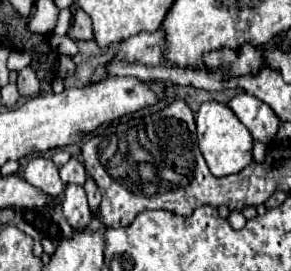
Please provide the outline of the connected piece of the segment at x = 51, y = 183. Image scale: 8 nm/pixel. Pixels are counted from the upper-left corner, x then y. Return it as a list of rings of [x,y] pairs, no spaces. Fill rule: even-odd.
[[[35,157],[35,159],[31,159],[31,161],[27,163],[25,171],[23,171],[23,177],[25,177],[31,185],[43,189],[45,193],[49,193],[49,195],[53,195],[53,197],[61,195],[63,189],[65,189],[63,181],[59,179],[59,169],[55,167],[55,163],[53,163],[51,159],[45,159],[45,157]]]

